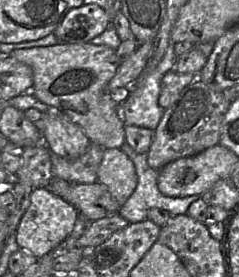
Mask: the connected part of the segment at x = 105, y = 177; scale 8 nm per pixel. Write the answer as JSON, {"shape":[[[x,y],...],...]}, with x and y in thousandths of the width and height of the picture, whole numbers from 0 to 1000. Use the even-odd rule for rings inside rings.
{"shape":[[[439,538],[406,653],[448,675],[510,747],[573,668],[561,588],[506,538]]]}

